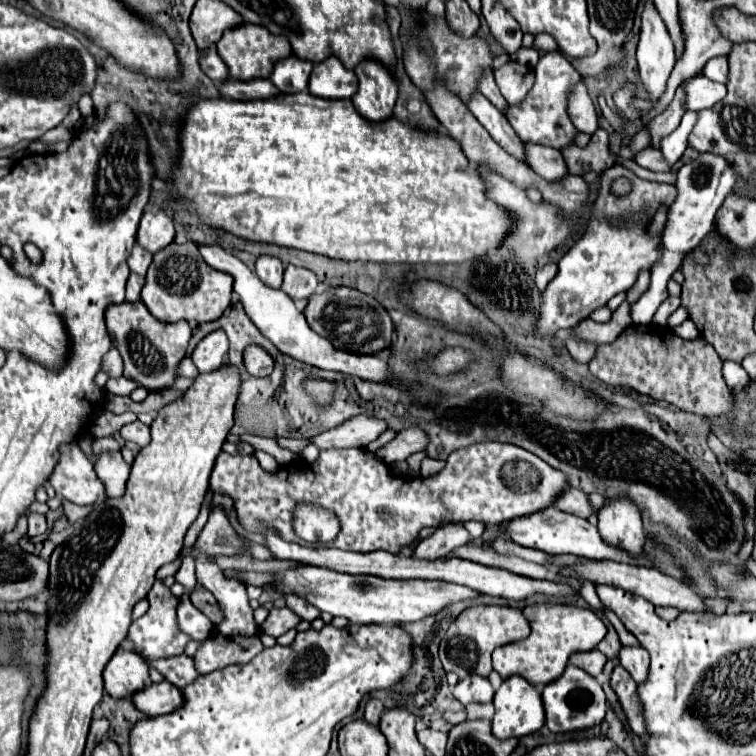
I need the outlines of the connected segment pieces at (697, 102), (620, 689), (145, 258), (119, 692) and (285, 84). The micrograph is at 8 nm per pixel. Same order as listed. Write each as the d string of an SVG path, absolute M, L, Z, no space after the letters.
M692 77L686 81L686 109L688 111L702 111L718 101L722 101L726 95L726 85L714 83L708 77Z
M618 665L612 673L612 689L616 691L620 703L622 703L622 709L628 717L628 723L630 723L630 729L636 733L636 735L644 735L644 715L642 715L642 705L640 705L640 699L638 699L638 683L630 677L630 673L626 673L626 669L622 669L622 665Z
M134 245L132 255L128 257L130 271L134 271L134 273L138 273L138 275L144 275L144 273L148 271L150 263L152 263L152 253L146 251L146 249L140 247L140 245Z
M118 649L104 669L104 689L110 697L128 699L136 691L152 685L148 665L134 651Z
M290 55L276 63L270 79L282 93L300 93L300 91L308 91L310 73L312 73L310 61Z

